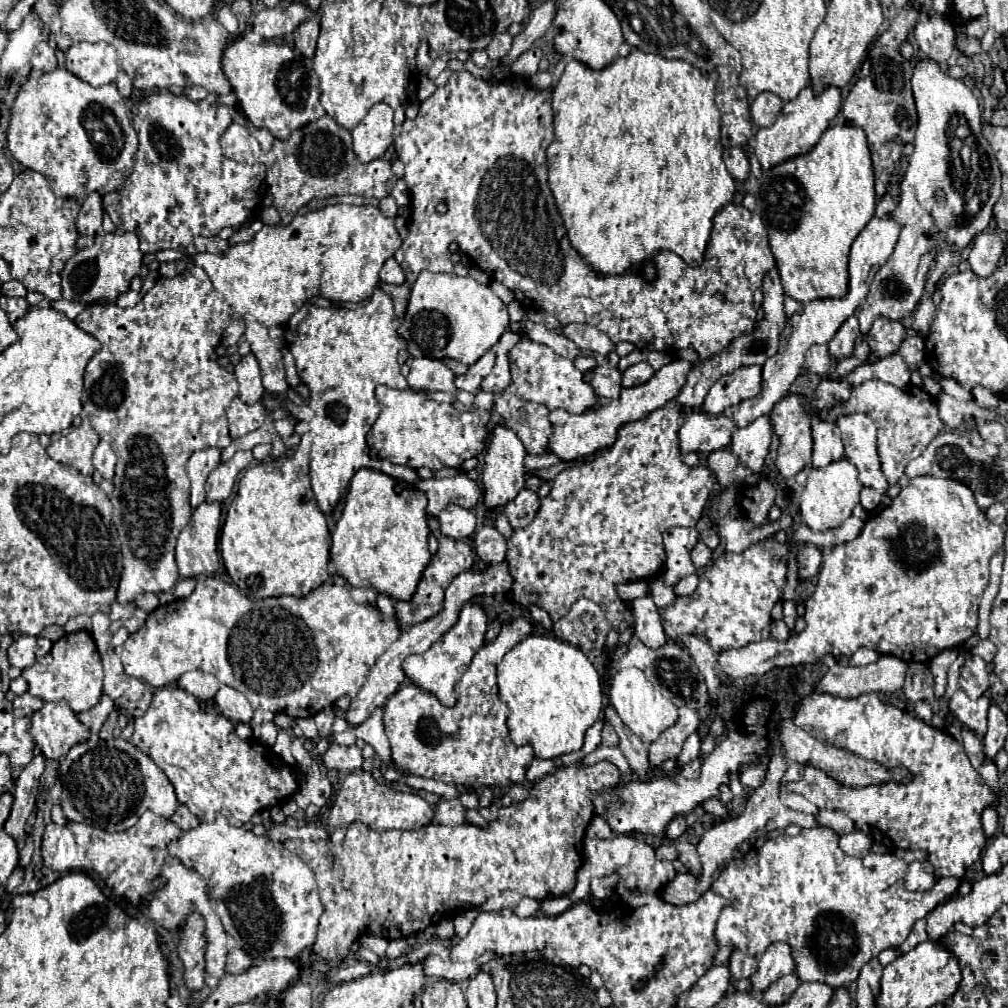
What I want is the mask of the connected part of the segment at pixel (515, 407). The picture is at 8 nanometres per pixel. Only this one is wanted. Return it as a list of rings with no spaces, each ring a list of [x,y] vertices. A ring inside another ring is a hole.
[[[503,391],[495,399],[493,409],[505,419],[509,429],[517,433],[527,453],[545,455],[549,451],[549,439],[553,435],[553,427],[547,419],[549,411],[545,405],[521,401],[509,391]]]

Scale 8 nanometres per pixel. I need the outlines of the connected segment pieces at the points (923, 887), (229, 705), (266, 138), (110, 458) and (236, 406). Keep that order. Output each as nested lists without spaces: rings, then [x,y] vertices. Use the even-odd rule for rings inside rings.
[[[913,861],[903,877],[903,885],[909,891],[927,891],[931,889],[935,883],[935,875],[933,875],[933,867],[929,865],[929,861]]]
[[[221,685],[215,695],[215,703],[217,703],[217,709],[229,721],[233,721],[233,723],[249,723],[251,721],[253,709],[241,691],[227,687],[227,685]]]
[[[253,127],[253,135],[255,135],[255,139],[259,141],[259,145],[261,145],[263,151],[269,151],[269,149],[271,149],[273,137],[271,137],[271,133],[269,133],[267,129],[257,129],[257,127]]]
[[[99,441],[97,449],[93,453],[93,465],[95,465],[95,469],[105,479],[113,479],[113,475],[115,475],[115,463],[117,463],[117,453],[113,451],[113,447],[107,441]]]
[[[239,397],[233,399],[231,407],[227,409],[227,419],[229,419],[229,431],[231,437],[243,437],[249,431],[255,431],[261,427],[261,423],[267,417],[267,407],[263,405],[263,401],[257,403],[243,403]]]

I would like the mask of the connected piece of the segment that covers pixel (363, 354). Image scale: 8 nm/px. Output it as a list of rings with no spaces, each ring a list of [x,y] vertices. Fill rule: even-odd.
[[[375,289],[369,303],[359,309],[323,309],[307,303],[285,325],[285,339],[295,357],[299,379],[307,383],[311,391],[309,407],[315,411],[315,417],[309,421],[309,431],[313,433],[309,475],[317,505],[325,515],[335,509],[339,497],[347,493],[353,473],[361,467],[409,483],[419,481],[411,467],[371,457],[365,441],[379,415],[375,387],[387,385],[409,389],[397,365],[397,353],[403,345],[403,339],[397,333],[399,325],[401,323],[393,313],[393,301],[381,289]]]

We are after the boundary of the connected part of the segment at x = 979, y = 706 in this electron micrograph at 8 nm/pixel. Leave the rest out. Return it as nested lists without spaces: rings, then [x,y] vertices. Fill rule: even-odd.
[[[961,689],[949,699],[949,709],[953,715],[971,731],[975,731],[979,737],[985,735],[987,731],[987,709],[989,709],[989,699],[979,697],[979,699],[969,699]]]

